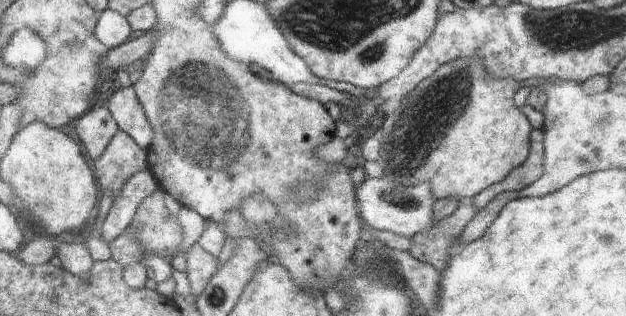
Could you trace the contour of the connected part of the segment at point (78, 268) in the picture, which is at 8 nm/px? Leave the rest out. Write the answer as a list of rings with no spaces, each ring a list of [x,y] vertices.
[[[62,242],[56,248],[56,256],[66,272],[74,274],[76,278],[82,278],[83,283],[90,282],[94,260],[85,244]]]

